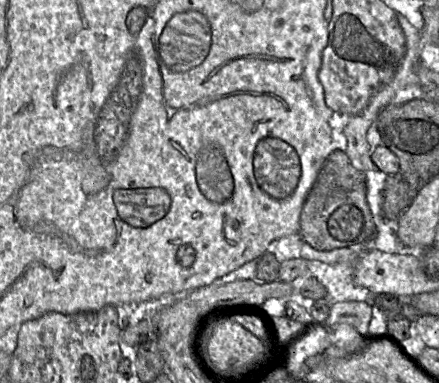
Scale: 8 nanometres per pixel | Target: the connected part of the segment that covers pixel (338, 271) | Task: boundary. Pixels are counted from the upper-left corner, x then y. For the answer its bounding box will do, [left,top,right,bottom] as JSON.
[307,260,378,309]

